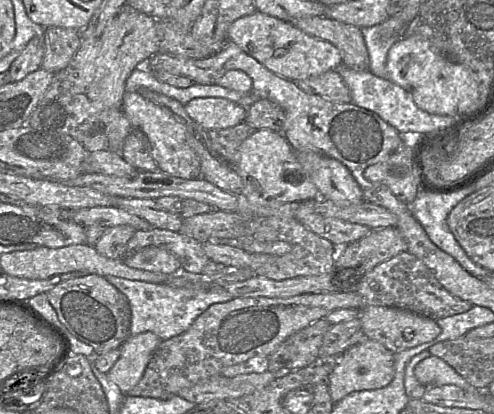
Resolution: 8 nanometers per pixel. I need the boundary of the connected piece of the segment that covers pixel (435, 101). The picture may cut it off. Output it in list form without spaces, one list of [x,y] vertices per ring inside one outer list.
[[[409,35],[395,41],[388,50],[387,70],[387,79],[410,93],[417,107],[430,114],[455,116],[478,95],[478,84],[470,70],[439,54],[422,36]]]

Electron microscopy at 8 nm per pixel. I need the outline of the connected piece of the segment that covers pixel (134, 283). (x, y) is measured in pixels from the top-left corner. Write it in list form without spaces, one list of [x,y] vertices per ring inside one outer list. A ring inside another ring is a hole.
[[[115,276],[102,277],[128,300],[131,310],[130,336],[152,332],[161,340],[170,339],[188,330],[195,319],[211,305],[228,302],[235,297],[224,288],[191,290]]]

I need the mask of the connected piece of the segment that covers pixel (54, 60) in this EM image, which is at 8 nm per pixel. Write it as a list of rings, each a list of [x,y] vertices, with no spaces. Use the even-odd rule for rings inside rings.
[[[58,26],[44,27],[44,57],[41,67],[55,74],[70,63],[80,45],[79,32]]]

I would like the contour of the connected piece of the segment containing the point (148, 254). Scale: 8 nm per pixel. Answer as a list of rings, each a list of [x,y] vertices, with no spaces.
[[[147,247],[122,262],[133,269],[159,274],[172,274],[180,268],[172,253],[156,247]]]

